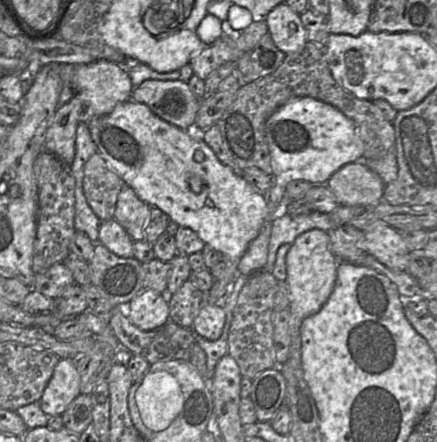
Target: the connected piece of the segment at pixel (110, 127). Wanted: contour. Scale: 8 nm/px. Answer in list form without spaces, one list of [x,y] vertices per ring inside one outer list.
[[[132,99],[120,102],[116,104],[110,114],[96,117],[89,121],[88,128],[100,155],[109,167],[122,178],[124,183],[134,190],[136,195],[142,201],[149,204],[151,207],[156,207],[162,210],[169,216],[171,221],[177,223],[179,226],[192,229],[207,246],[210,246],[224,255],[223,261],[225,261],[225,271],[219,277],[214,279],[212,288],[206,293],[206,302],[215,304],[216,301],[226,293],[227,286],[231,282],[235,282],[238,275],[241,275],[237,270],[238,261],[247,250],[249,244],[258,236],[262,226],[268,218],[267,195],[258,193],[242,176],[235,174],[230,167],[224,165],[204,140],[195,139],[191,137],[186,130],[180,129],[161,119],[144,103],[135,102]]]

